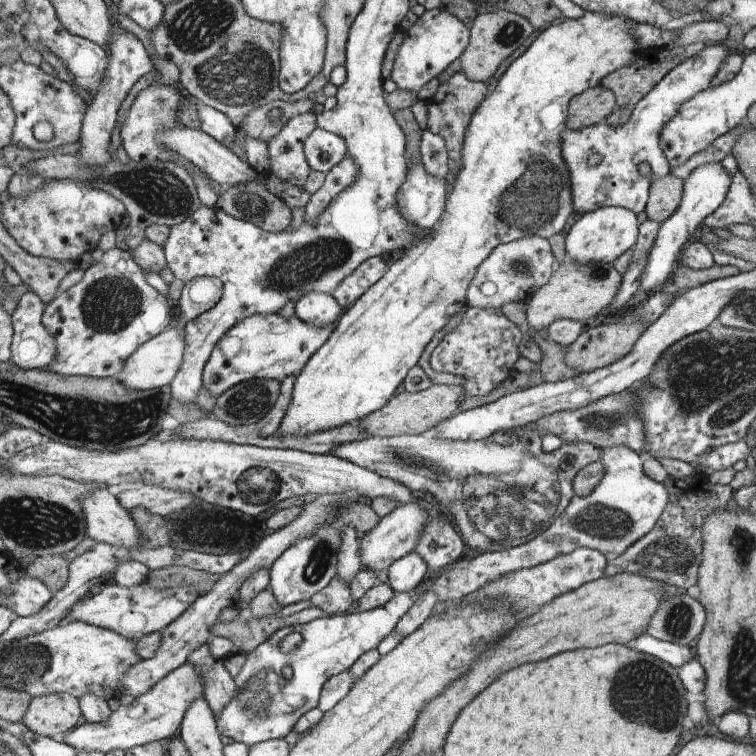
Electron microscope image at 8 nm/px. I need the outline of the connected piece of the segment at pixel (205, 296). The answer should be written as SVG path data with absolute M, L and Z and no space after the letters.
M202 276L186 283L180 300L176 302L178 313L184 320L194 321L204 312L216 307L223 298L223 281Z

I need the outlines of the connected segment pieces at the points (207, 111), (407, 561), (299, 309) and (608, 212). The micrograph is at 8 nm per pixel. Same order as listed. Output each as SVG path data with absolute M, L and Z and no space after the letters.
M190 99L190 102L197 105L203 132L206 132L208 136L215 137L228 148L232 147L238 130L229 117L210 106L204 105L197 99Z
M410 552L403 559L391 565L388 584L395 593L411 592L422 583L429 572L424 560L415 552Z
M310 292L303 299L296 300L295 317L307 321L308 324L330 326L338 322L344 310L330 294Z
M606 207L582 215L566 234L566 255L578 264L614 263L639 239L637 215L622 207Z

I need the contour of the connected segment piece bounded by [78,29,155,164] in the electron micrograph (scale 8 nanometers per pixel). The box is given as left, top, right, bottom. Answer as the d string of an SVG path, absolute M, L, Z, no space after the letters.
M117 29L118 35L113 33L108 42L107 56L108 67L107 75L104 76L103 83L99 85L99 91L93 95L93 101L88 106L87 119L84 120L83 139L80 143L78 156L85 163L107 163L111 160L108 146L111 142L112 130L117 122L118 112L122 102L128 96L128 93L144 76L152 71L155 66L148 52L146 45L141 42L137 36L127 31Z

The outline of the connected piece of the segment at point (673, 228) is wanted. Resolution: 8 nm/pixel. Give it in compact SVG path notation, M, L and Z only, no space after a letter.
M706 162L690 172L690 176L684 179L683 201L679 209L671 219L664 220L658 230L654 246L648 254L646 270L640 278L641 289L650 294L661 290L660 286L670 281L672 274L675 274L678 258L681 258L680 254L690 242L692 234L707 219L708 214L712 215L712 212L719 207L724 208L724 202L728 200L728 192L732 192L732 184L736 184L736 180L724 169L721 162Z

